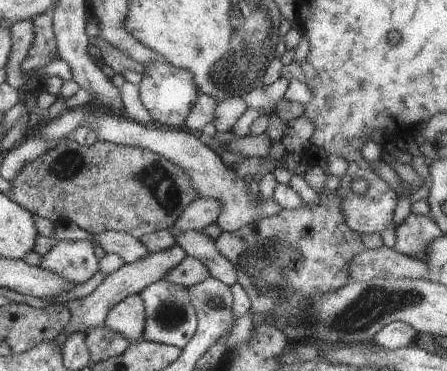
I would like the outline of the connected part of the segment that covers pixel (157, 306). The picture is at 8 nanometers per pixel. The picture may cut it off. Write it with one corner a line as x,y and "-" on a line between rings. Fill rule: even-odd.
163,278
145,287
139,295
145,302
146,315
141,340
183,349
188,340
195,335
198,324
195,305
189,300
188,288
181,284
171,283

